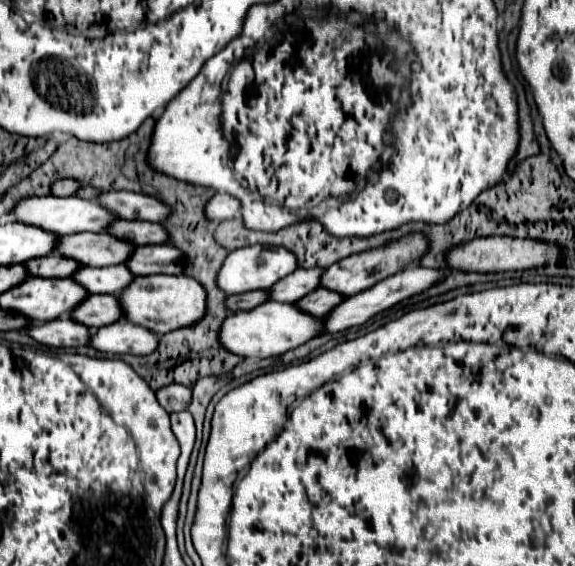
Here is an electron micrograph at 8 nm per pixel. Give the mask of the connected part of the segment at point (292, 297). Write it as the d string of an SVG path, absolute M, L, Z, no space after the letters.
M297 269L295 273L289 273L283 277L283 281L277 281L267 293L271 293L271 301L283 301L283 303L295 303L309 291L315 291L319 287L319 277L323 269Z

